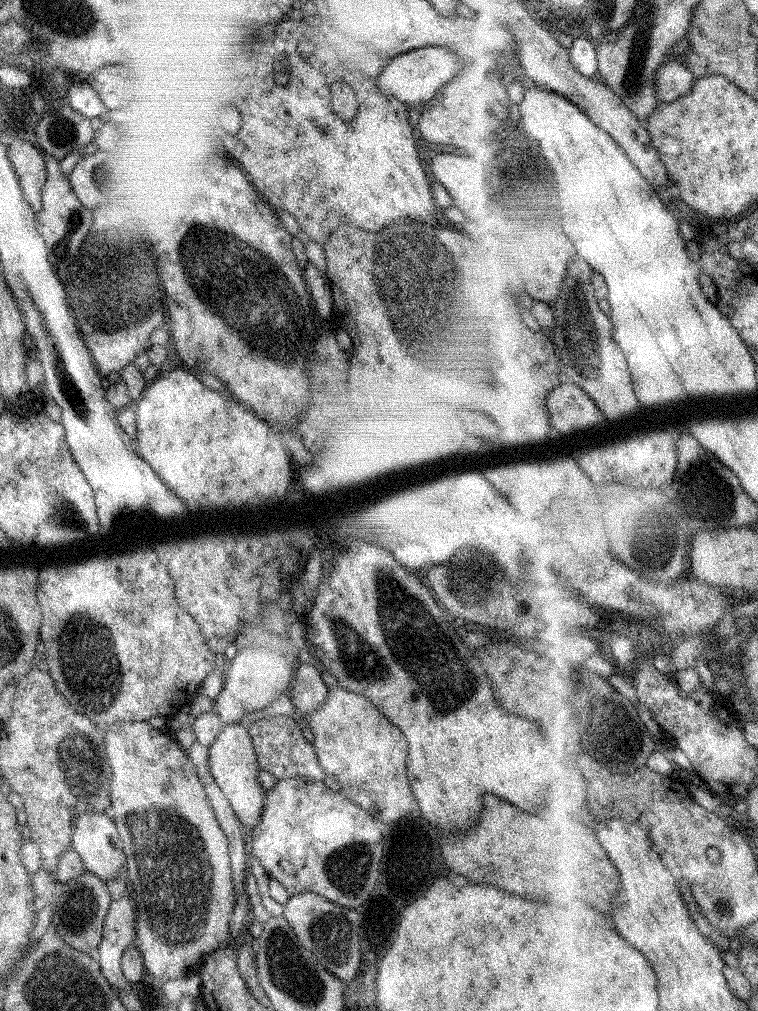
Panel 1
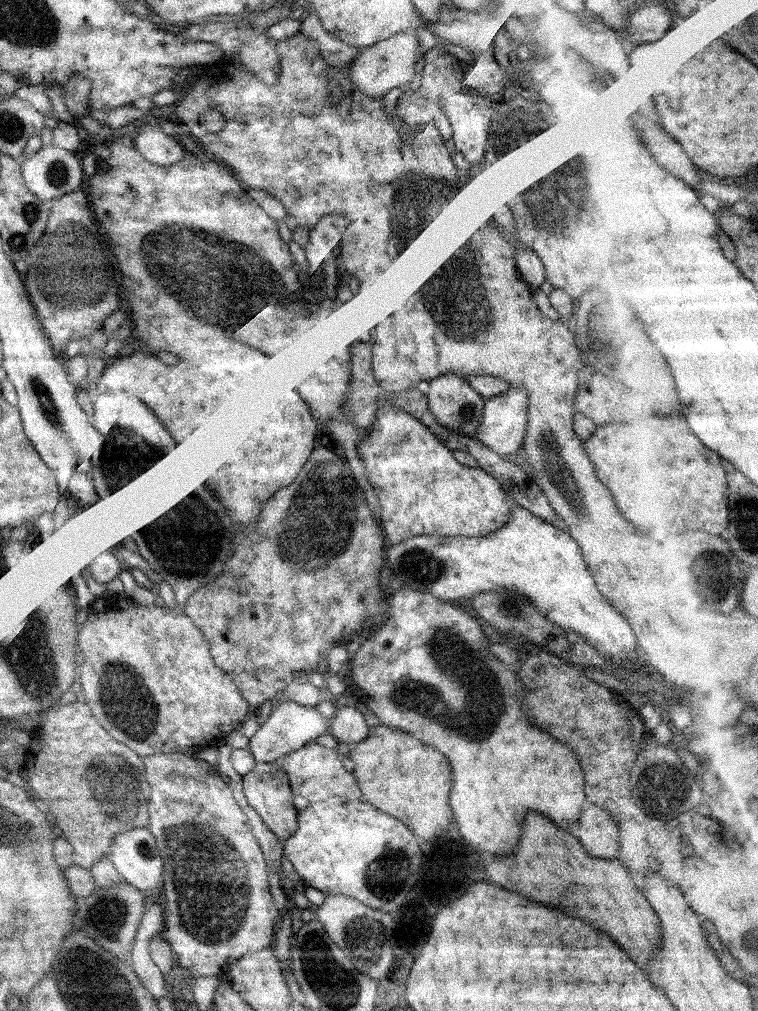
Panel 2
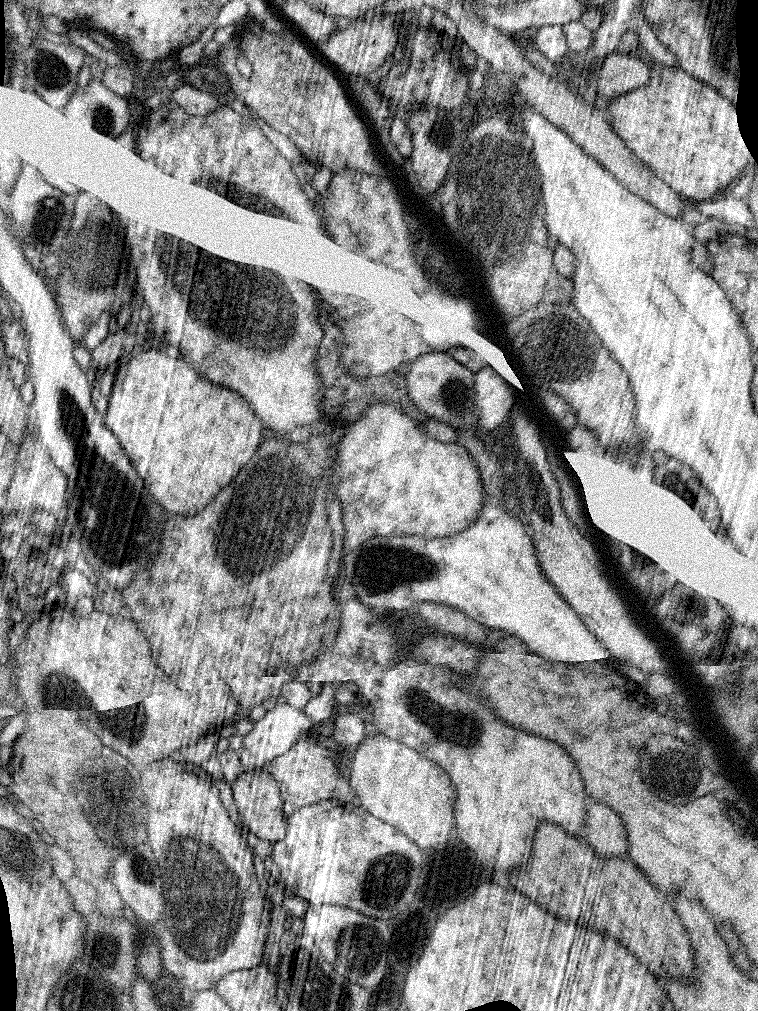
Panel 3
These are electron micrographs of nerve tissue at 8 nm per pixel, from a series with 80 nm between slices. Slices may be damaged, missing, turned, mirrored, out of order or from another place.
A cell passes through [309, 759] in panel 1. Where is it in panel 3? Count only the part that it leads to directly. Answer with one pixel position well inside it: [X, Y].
[308, 776]

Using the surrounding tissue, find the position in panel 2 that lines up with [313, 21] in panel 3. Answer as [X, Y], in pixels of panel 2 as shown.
[328, 50]

